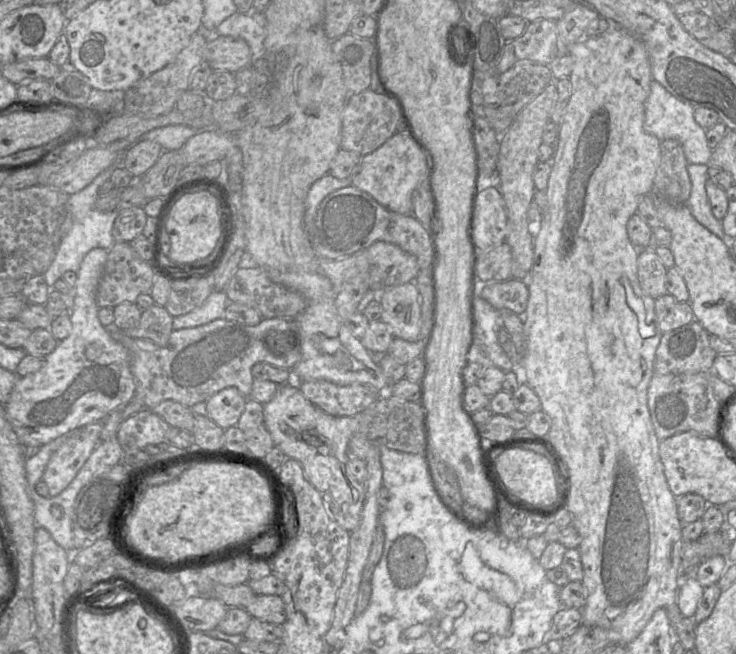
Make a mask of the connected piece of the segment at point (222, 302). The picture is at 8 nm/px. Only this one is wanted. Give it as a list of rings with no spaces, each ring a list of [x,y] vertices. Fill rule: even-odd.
[[[213,291],[200,307],[187,314],[173,317],[173,330],[196,327],[224,318],[228,302],[225,291]]]

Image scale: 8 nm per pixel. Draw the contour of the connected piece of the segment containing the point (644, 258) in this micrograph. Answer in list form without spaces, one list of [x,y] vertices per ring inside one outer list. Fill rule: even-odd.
[[[640,251],[637,258],[637,276],[643,292],[657,299],[668,294],[666,288],[667,268],[655,251]]]

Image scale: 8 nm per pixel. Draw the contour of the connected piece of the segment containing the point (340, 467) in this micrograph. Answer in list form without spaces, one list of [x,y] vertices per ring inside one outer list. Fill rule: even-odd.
[[[285,383],[279,388],[273,399],[263,405],[264,423],[277,446],[287,458],[298,461],[306,480],[319,492],[332,519],[344,530],[351,533],[361,521],[361,512],[365,500],[364,483],[356,480],[347,470],[349,460],[348,443],[359,431],[361,413],[354,416],[331,416],[313,405],[299,390],[296,383]]]

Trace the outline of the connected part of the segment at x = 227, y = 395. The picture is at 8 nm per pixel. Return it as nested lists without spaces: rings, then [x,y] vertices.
[[[235,387],[224,388],[206,401],[207,417],[224,430],[236,426],[245,409],[247,397]]]

